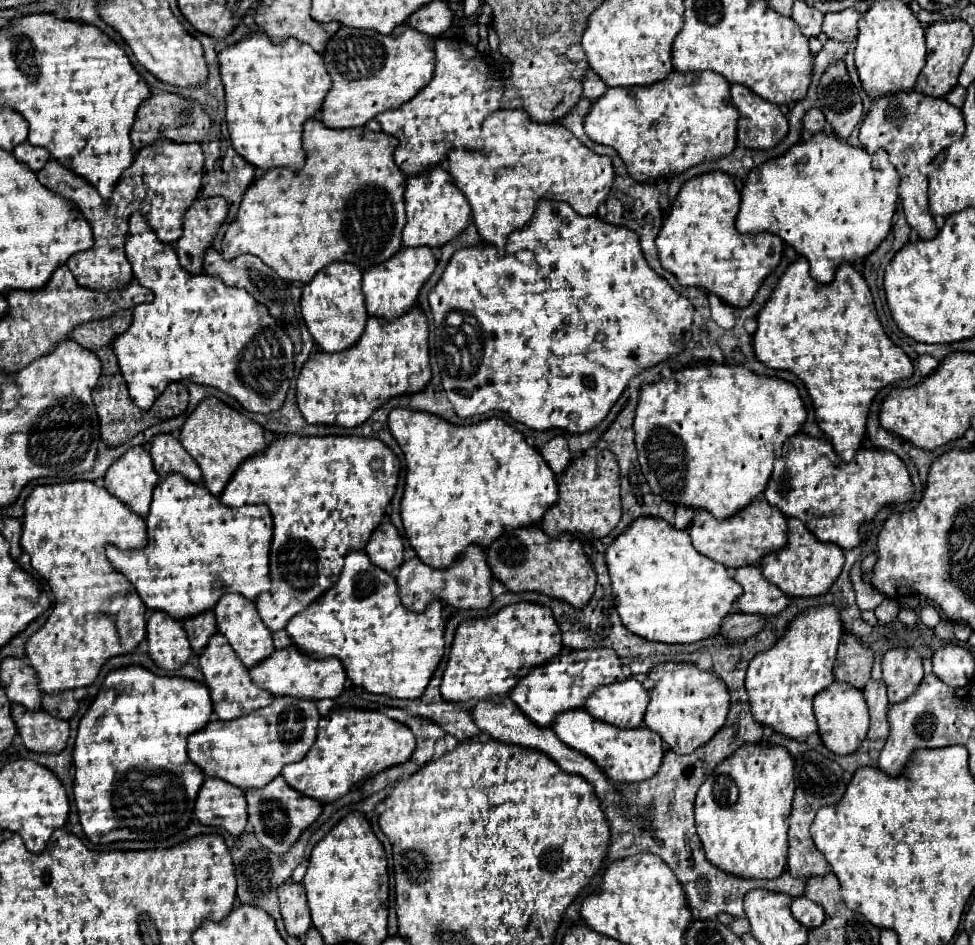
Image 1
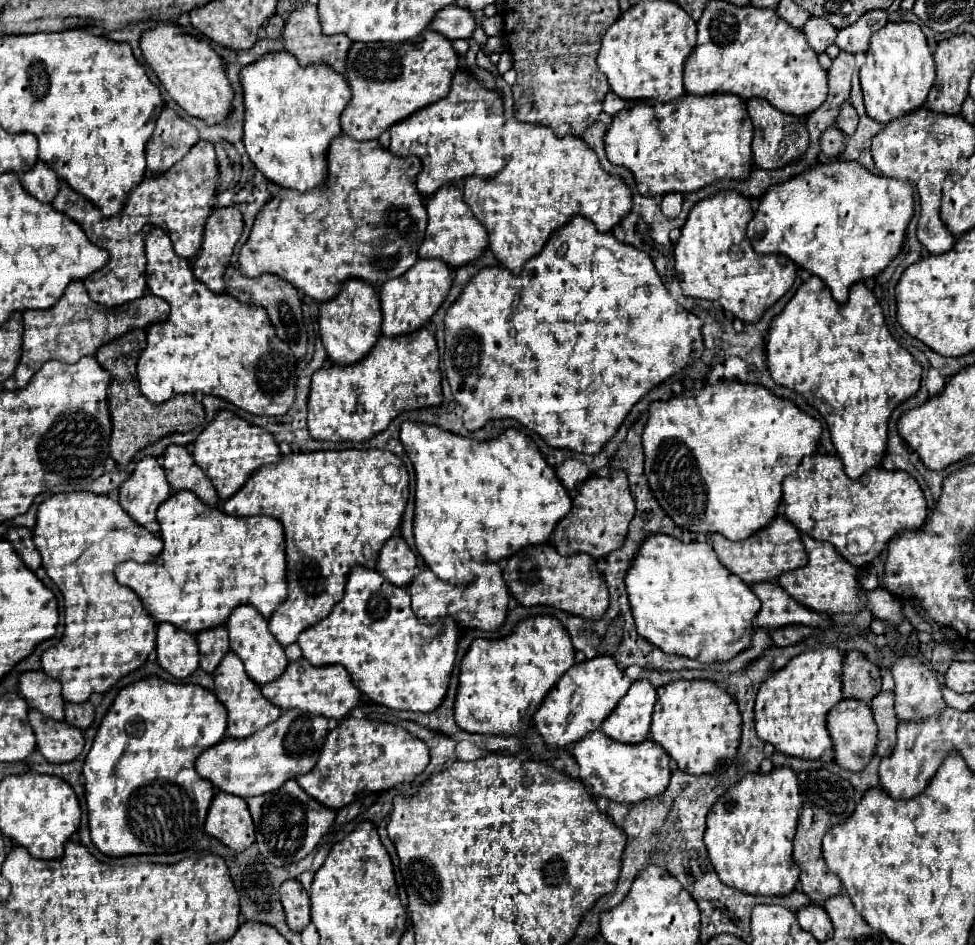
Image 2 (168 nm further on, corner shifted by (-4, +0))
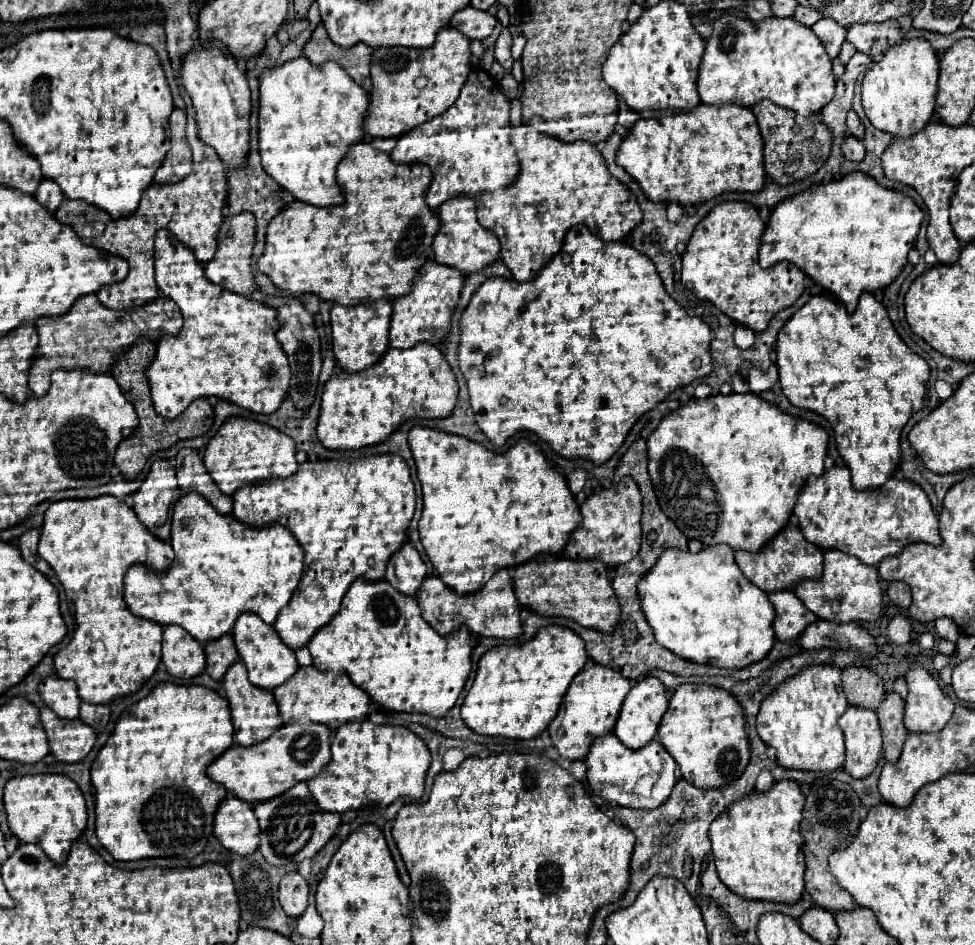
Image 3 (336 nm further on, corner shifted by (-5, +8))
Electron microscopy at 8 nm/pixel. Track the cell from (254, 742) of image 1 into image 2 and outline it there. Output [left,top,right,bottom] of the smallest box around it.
[196,709,328,799]

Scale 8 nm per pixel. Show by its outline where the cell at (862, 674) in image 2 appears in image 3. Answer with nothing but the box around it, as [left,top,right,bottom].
[843,665,885,711]

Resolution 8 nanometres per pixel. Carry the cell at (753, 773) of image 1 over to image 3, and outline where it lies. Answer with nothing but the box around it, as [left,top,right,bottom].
[709,779,805,903]

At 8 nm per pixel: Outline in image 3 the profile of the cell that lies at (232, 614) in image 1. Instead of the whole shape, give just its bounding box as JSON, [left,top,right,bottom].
[233,613,299,689]

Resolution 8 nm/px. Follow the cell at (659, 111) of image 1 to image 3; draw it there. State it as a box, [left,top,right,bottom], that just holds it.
[617,105,765,205]

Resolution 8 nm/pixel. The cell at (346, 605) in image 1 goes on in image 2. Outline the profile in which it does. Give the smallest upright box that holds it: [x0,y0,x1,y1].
[298,569,458,713]

